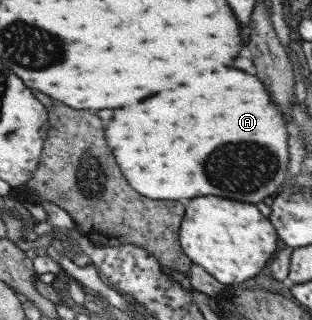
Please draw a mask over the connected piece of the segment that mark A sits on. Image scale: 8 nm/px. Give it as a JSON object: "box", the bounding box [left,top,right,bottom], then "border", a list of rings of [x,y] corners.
{"box":[105,64,289,205],"border":[[[225,64],[213,72],[201,70],[201,74],[187,74],[183,76],[181,86],[177,84],[139,104],[115,110],[105,130],[105,140],[127,182],[151,200],[186,201],[213,194],[255,205],[275,195],[287,182],[289,174],[287,122],[281,122],[282,115],[279,116],[279,110],[271,100],[265,86],[255,76],[231,70]]]}

